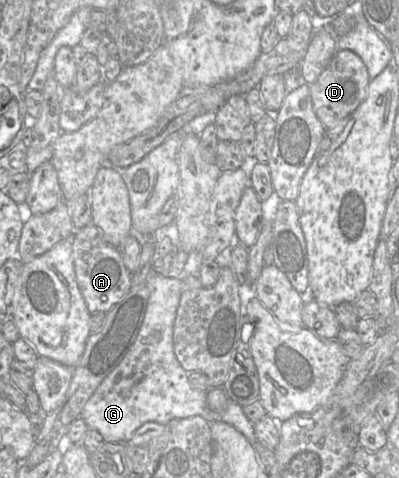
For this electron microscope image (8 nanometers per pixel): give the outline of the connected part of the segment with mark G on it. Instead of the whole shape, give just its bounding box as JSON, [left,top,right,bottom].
[81,271,256,445]

